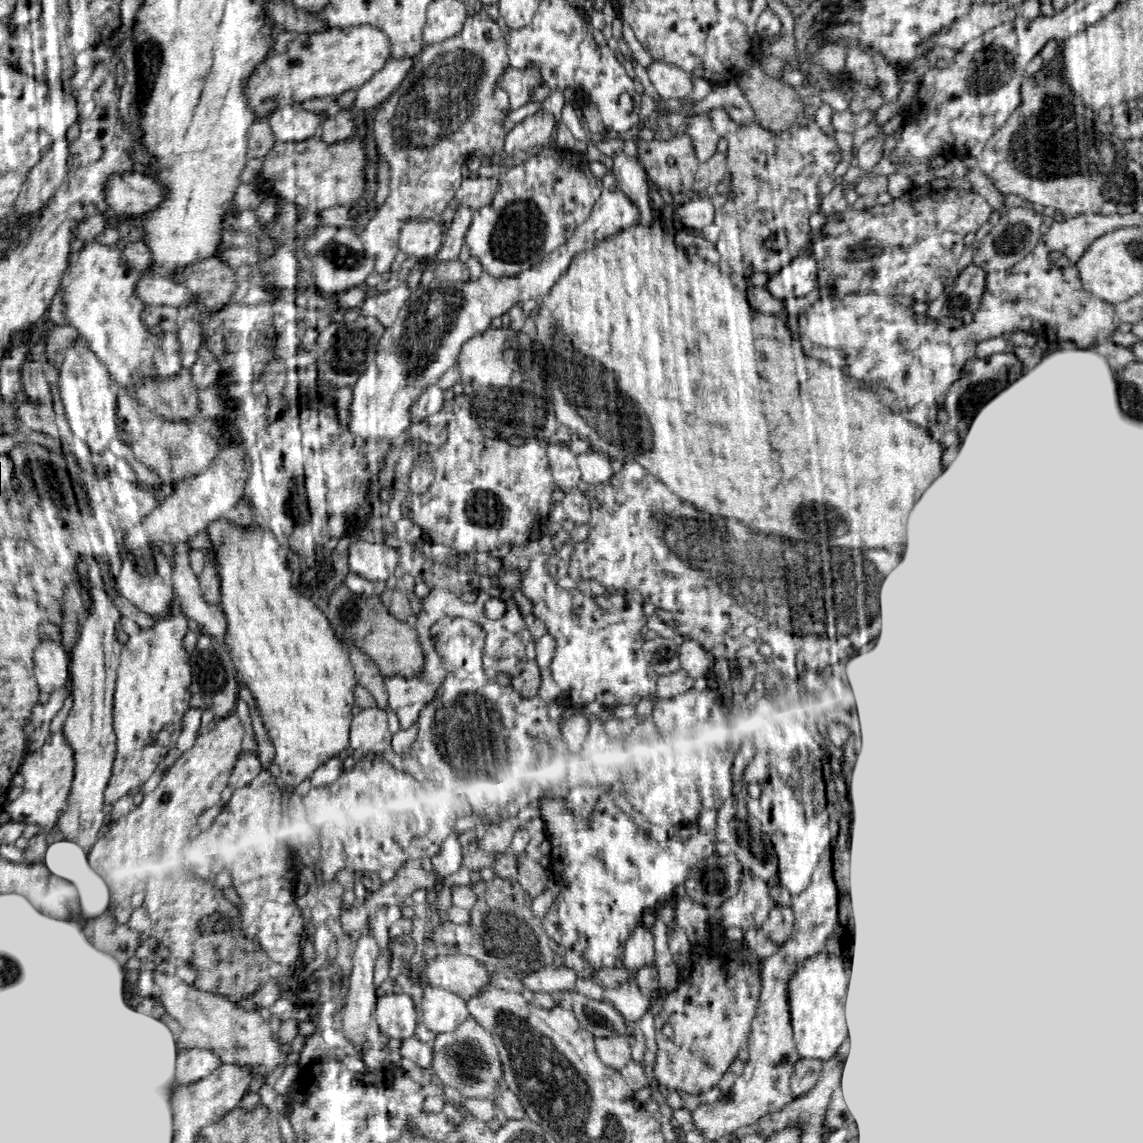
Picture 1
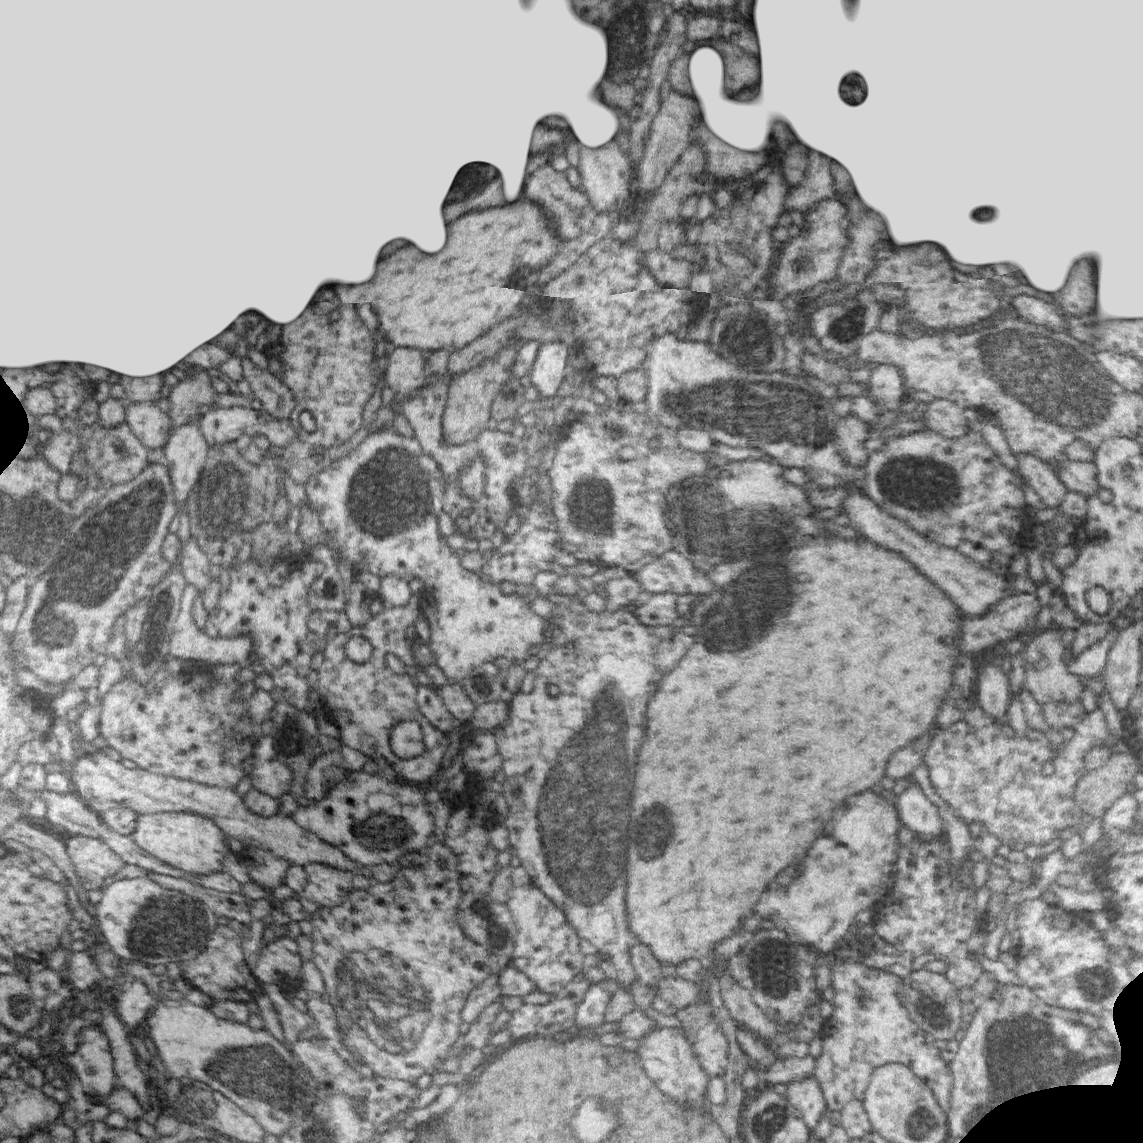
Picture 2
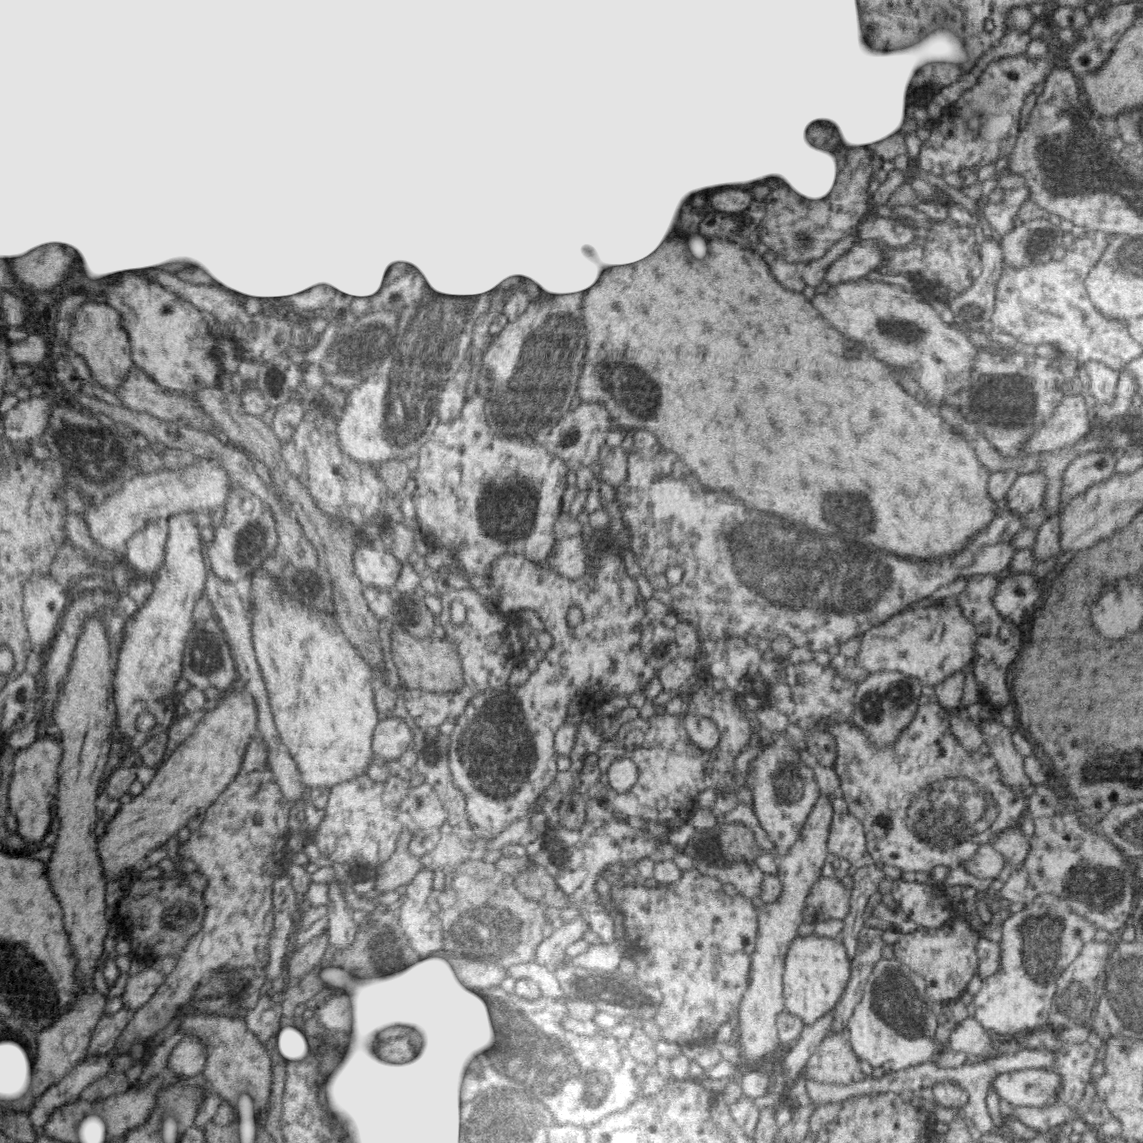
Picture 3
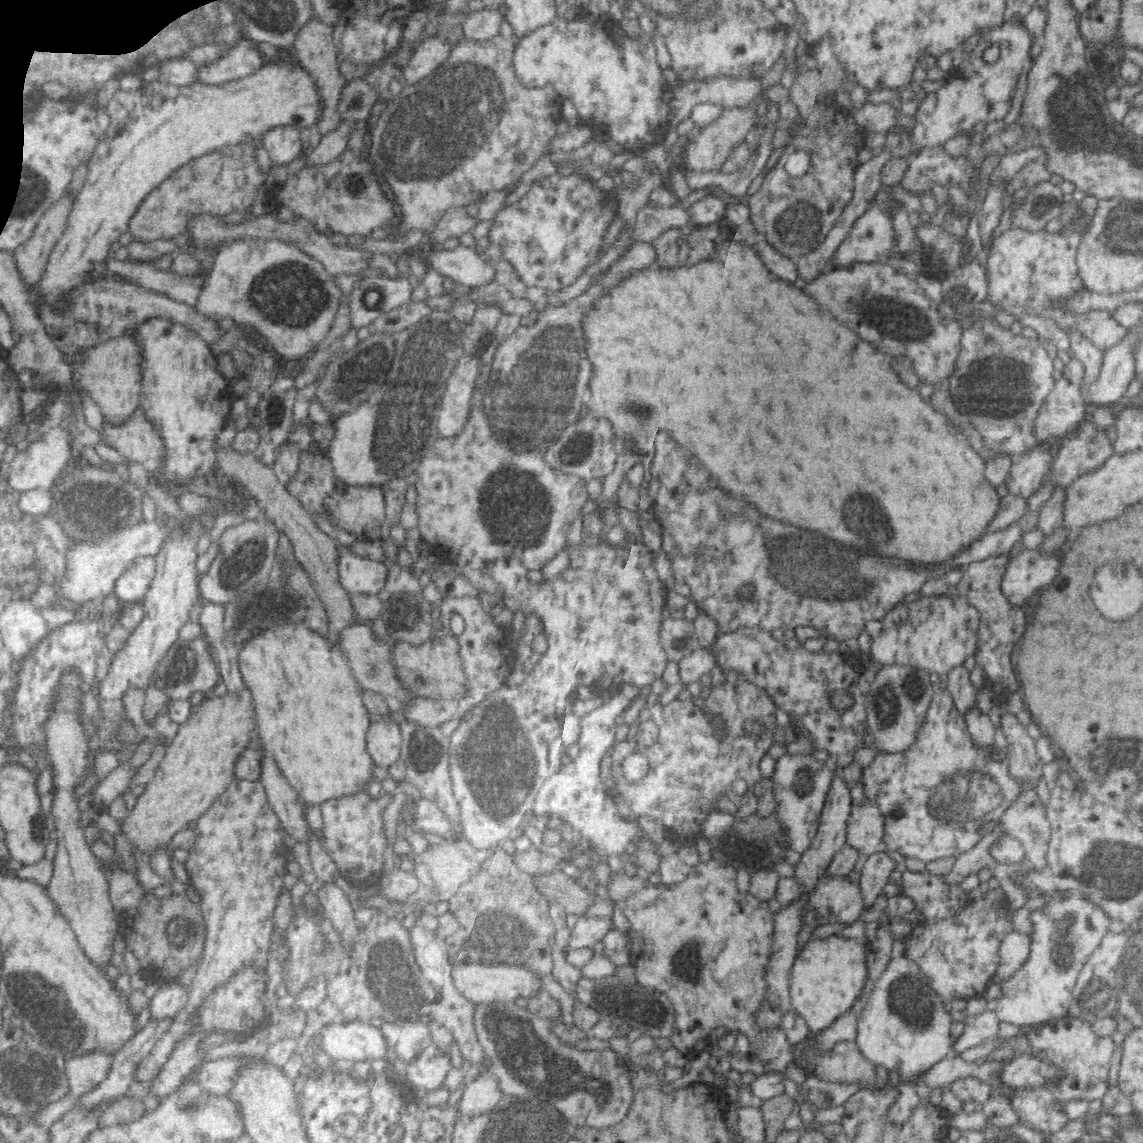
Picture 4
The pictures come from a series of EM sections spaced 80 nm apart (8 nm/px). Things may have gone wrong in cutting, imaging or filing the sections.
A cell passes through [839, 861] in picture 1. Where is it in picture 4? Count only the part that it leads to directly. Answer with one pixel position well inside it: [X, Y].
[866, 827]

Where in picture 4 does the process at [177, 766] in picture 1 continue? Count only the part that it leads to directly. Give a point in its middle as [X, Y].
[200, 765]

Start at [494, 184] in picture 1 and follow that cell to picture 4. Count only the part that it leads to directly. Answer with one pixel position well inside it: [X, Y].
[458, 223]

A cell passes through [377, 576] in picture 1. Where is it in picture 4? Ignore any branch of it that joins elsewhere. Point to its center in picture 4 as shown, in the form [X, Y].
[357, 575]

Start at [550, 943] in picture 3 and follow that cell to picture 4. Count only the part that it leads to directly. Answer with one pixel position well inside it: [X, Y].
[588, 930]

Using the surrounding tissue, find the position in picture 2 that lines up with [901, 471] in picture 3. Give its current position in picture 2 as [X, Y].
[695, 881]

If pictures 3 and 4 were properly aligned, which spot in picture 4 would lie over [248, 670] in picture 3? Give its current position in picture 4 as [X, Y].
[230, 681]

